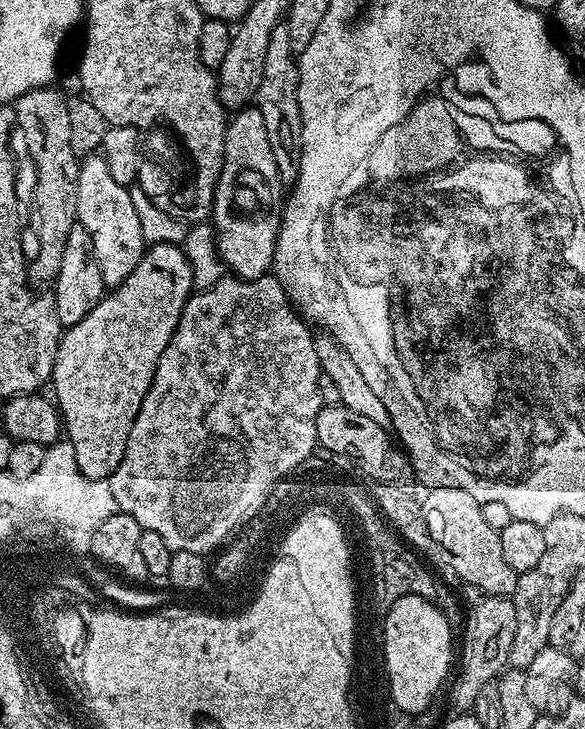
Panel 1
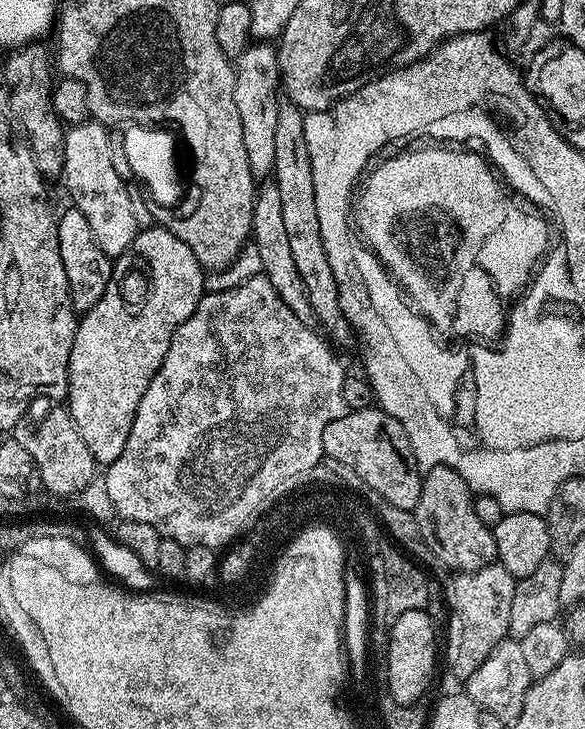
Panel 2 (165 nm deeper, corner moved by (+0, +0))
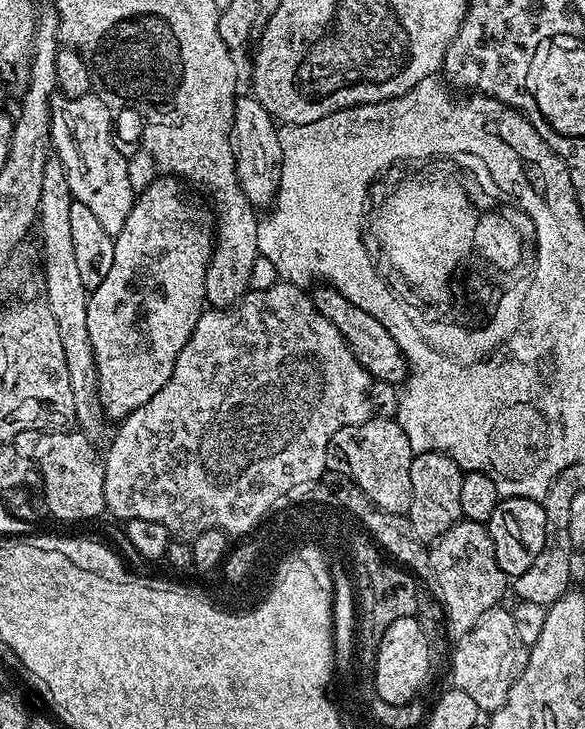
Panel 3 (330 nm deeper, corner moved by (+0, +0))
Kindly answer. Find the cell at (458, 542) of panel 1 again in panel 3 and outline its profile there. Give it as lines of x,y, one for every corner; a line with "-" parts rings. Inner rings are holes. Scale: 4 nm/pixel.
418,452
413,455
410,462
410,510
406,514
408,520
414,526
414,534
425,542
435,542
439,536
446,534
450,526
454,526
462,519
462,502
458,493
462,490
462,478
464,469
454,462
454,458
447,456
445,452

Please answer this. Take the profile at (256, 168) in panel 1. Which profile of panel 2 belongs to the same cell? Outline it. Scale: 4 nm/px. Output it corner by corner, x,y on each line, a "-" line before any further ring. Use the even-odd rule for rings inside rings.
253,42
234,62
234,106
238,106
238,118
242,118
242,142
246,142
246,158
256,178
272,176
274,166
274,126
278,126
278,110
281,101
276,92
281,87
278,52
271,43

